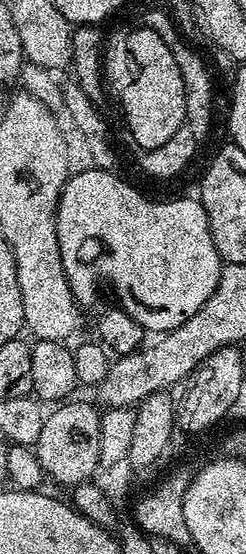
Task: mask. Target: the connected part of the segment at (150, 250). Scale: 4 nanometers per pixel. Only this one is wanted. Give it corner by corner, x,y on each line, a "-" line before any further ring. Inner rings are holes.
92,169
93,171
81,171
70,174
69,180
65,182
65,188
61,190
61,200
57,206
57,232
59,233
59,253
63,261
63,269
65,276
69,282
69,288
73,291
73,296
77,298
78,304
82,308
88,309
97,299
97,290
101,287
101,279
105,283
113,286
113,291
117,294
120,310
126,315
130,315
140,327
144,327
146,332
168,333
174,331
179,325
183,325
191,317
195,317
195,313
199,313
199,309
207,301
207,297
211,297
211,293
215,293
215,285
221,276
221,268
223,260
217,254
215,249
215,241
211,237
211,229
207,221
207,213
203,209
203,205
196,199
169,199
166,203
156,203
153,199
148,199
145,195
140,195
135,188
129,183
124,183
114,172
109,169

